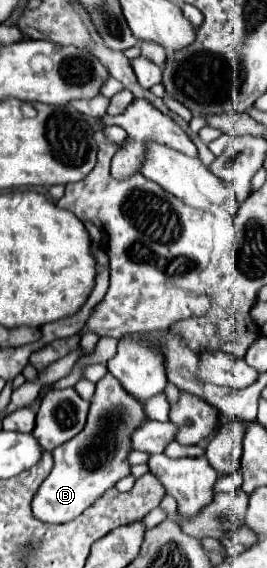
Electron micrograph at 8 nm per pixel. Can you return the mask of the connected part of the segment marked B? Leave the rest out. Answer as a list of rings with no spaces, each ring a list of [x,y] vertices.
[[[109,372],[95,386],[85,428],[51,452],[53,470],[33,498],[33,514],[43,522],[61,524],[73,520],[109,488],[113,488],[117,480],[131,474],[127,456],[131,452],[133,432],[147,420],[143,404],[125,392],[125,388]]]

